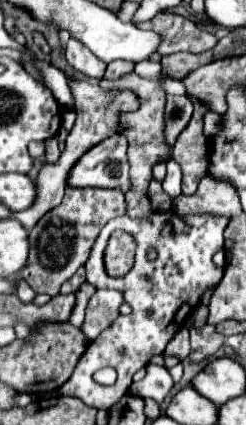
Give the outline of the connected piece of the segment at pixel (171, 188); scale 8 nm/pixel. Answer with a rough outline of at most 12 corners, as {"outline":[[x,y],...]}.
{"outline":[[167,163],[163,189],[171,199],[181,195],[181,167]]}

